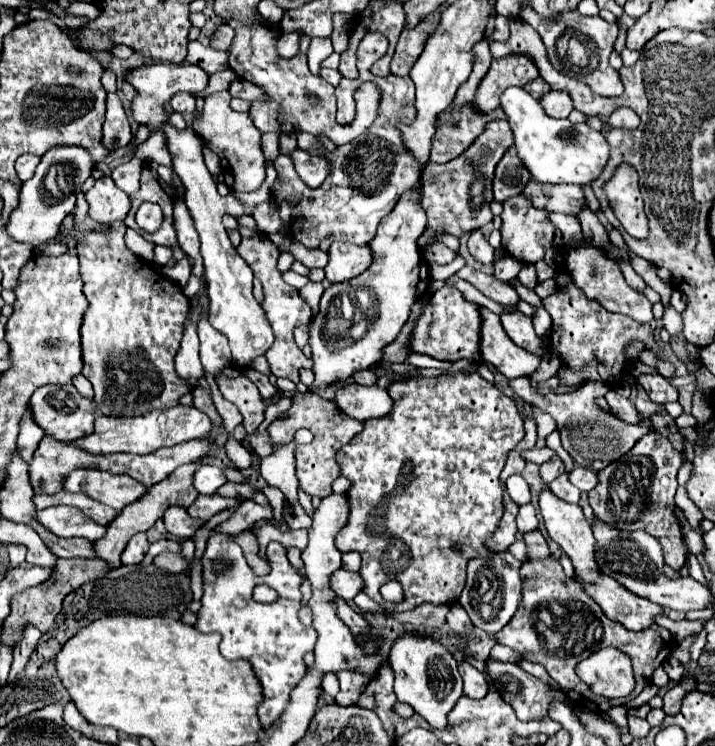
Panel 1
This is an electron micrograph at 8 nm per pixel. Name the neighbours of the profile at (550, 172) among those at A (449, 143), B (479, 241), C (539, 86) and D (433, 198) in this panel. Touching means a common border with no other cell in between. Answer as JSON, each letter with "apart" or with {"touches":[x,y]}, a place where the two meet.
{"A":{"touches":[504,111]},"B":"apart","C":{"touches":[530,93]},"D":{"touches":[511,131]}}

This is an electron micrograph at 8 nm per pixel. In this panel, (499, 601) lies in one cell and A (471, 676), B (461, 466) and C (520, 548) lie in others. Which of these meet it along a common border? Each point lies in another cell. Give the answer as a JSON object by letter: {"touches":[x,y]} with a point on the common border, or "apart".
{"A":"apart","B":{"touches":[464,585]},"C":{"touches":[513,556]}}

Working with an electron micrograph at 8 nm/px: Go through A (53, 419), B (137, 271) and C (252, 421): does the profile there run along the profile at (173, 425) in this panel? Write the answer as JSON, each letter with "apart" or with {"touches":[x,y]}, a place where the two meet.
{"A":{"touches":[87,434]},"B":{"touches":[138,415]},"C":"apart"}

